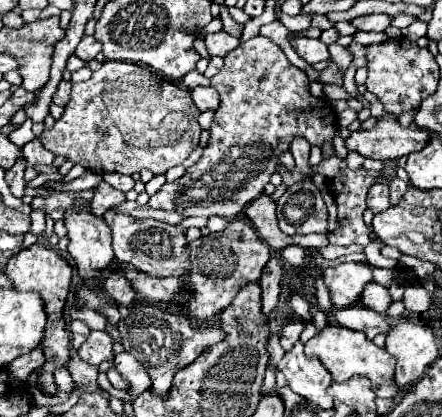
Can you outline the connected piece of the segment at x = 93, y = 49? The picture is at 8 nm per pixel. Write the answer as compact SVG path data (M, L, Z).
M82 37L82 41L76 47L74 55L80 57L82 61L92 61L100 51L102 51L102 43L100 41L96 41L94 37Z

